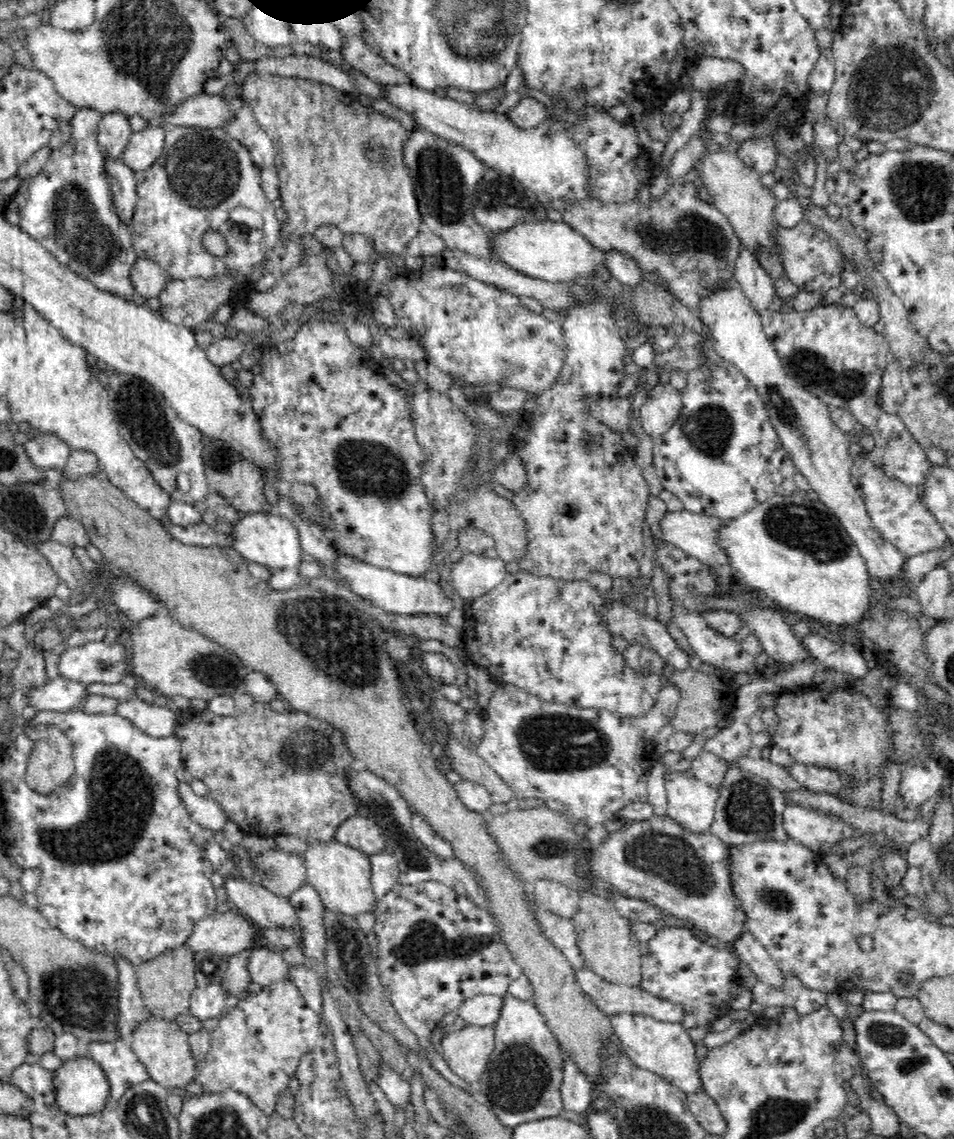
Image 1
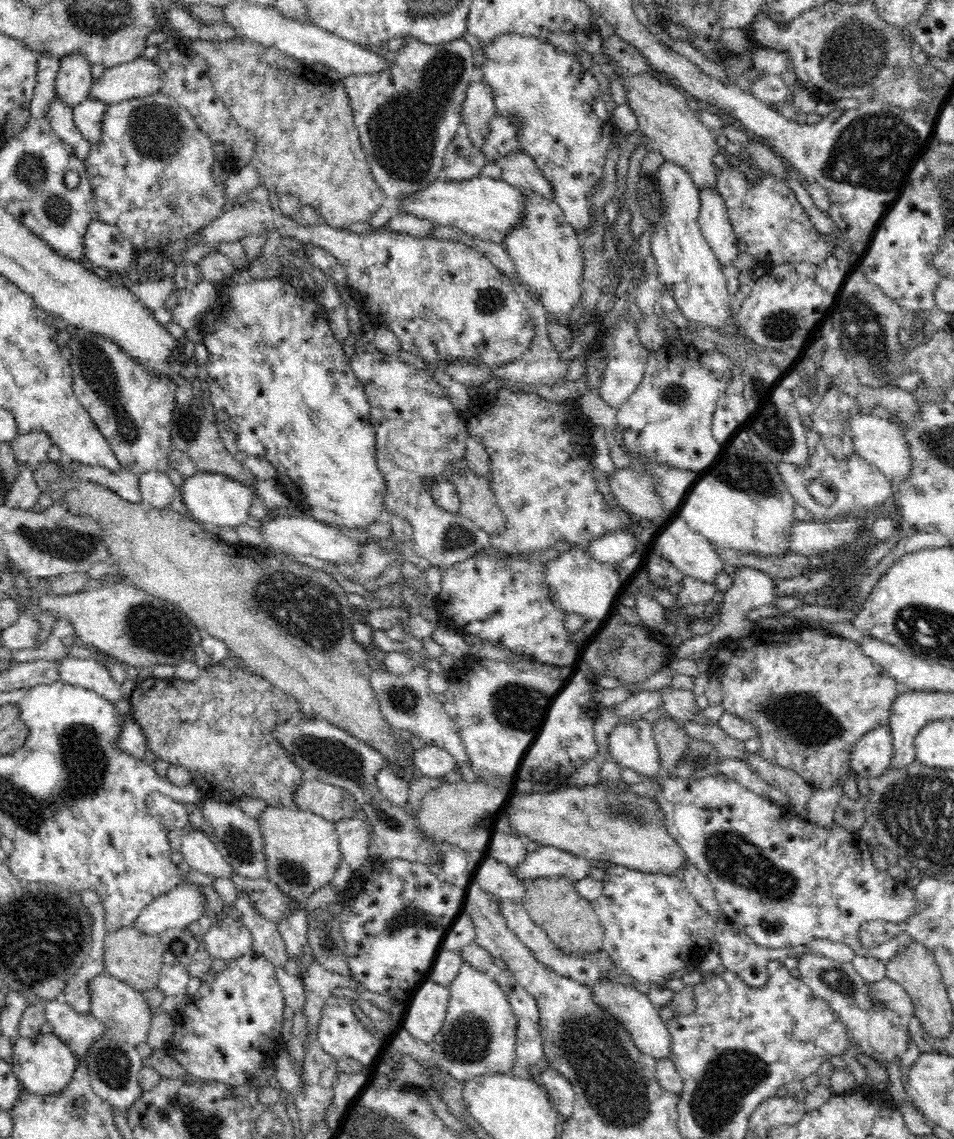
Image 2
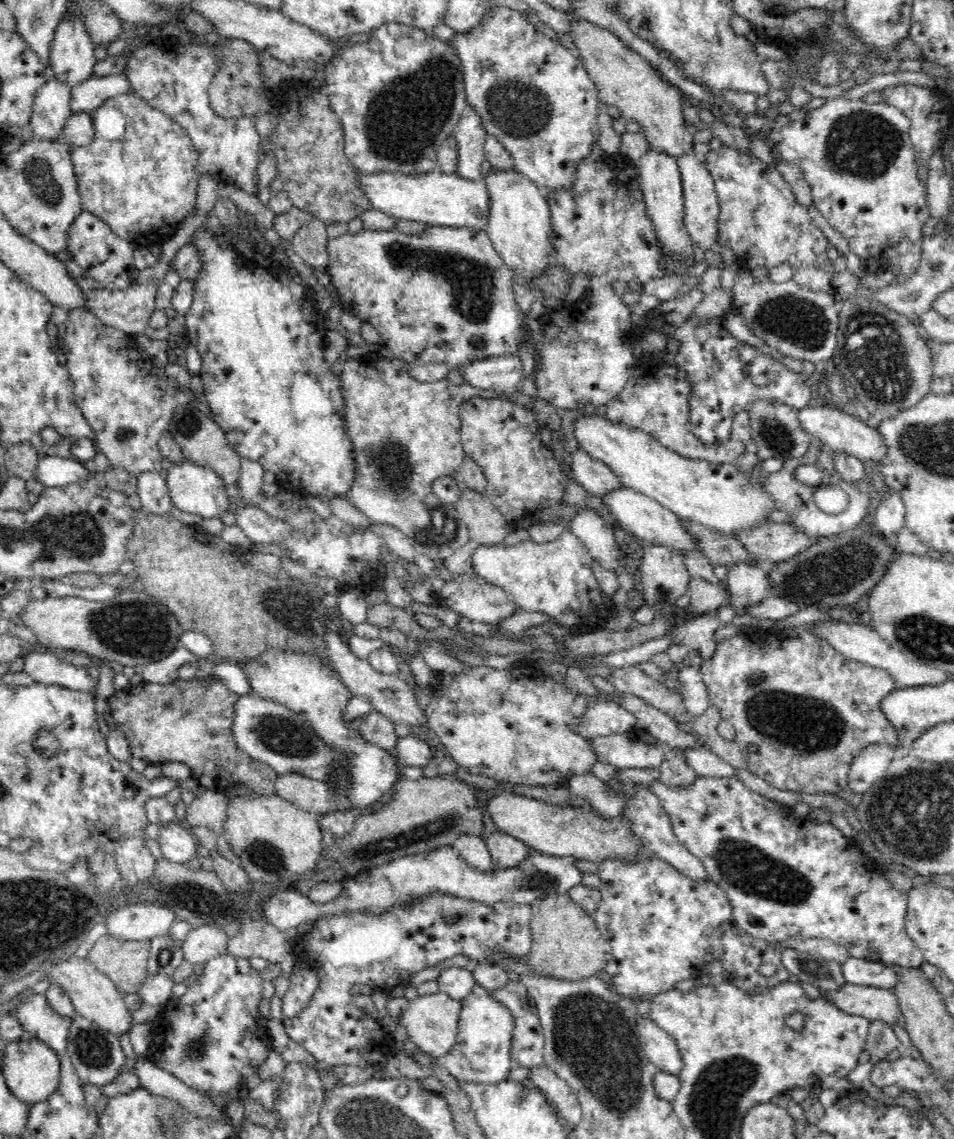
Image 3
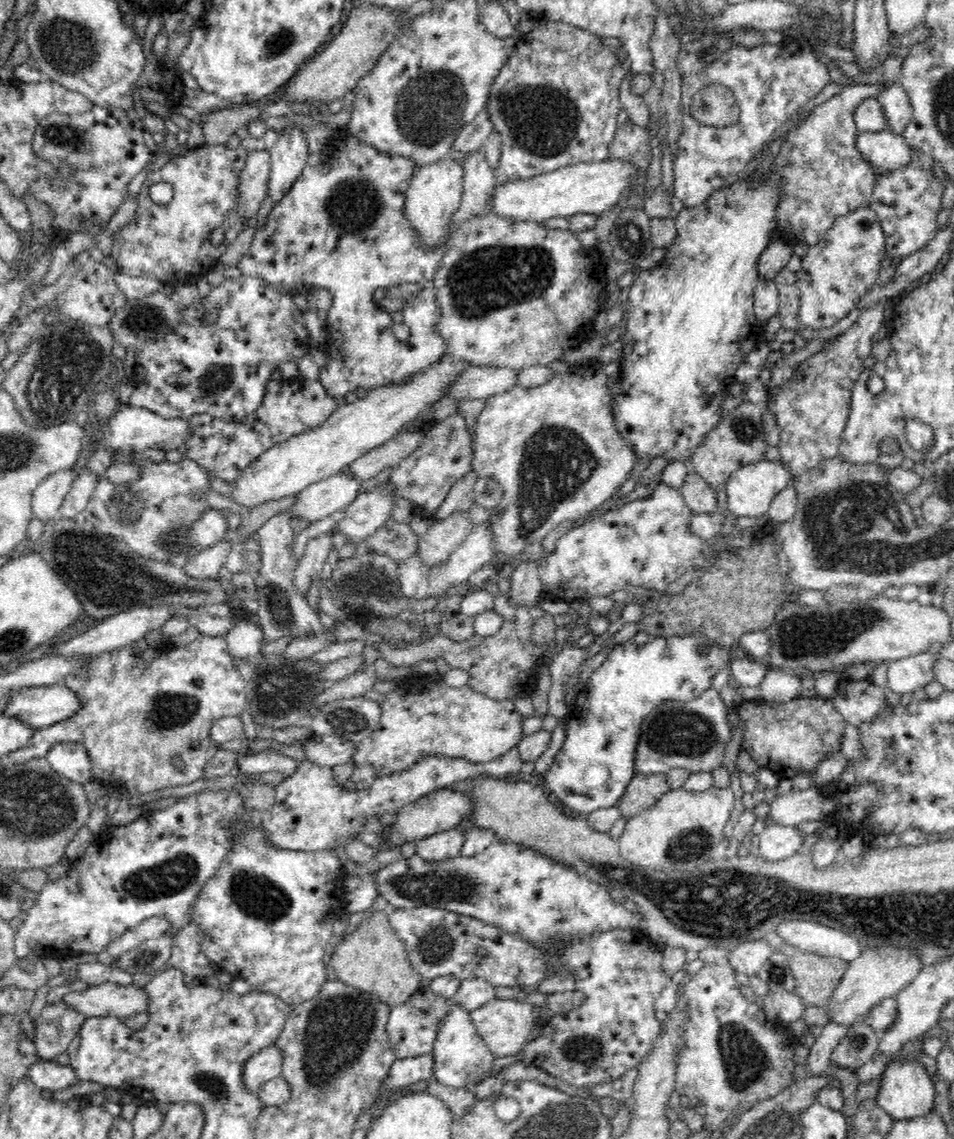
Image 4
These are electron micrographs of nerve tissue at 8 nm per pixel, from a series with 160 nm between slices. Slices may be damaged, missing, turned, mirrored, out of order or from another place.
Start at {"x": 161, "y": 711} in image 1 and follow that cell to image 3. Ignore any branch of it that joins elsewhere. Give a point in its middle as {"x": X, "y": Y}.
{"x": 47, "y": 669}

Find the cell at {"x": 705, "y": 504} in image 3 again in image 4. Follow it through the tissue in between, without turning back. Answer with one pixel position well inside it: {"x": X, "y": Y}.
{"x": 353, "y": 428}

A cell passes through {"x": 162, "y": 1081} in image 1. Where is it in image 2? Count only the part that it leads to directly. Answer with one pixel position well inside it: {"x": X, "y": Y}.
{"x": 123, "y": 1010}

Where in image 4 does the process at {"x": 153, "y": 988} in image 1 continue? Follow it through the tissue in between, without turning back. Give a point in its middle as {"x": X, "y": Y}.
{"x": 815, "y": 978}

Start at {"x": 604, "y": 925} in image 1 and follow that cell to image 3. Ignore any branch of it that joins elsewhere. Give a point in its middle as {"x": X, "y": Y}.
{"x": 567, "y": 944}

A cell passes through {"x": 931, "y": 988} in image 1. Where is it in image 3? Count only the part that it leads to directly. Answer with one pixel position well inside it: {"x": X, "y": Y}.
{"x": 942, "y": 1046}

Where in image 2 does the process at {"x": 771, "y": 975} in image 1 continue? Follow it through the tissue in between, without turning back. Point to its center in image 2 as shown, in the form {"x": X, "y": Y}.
{"x": 699, "y": 885}

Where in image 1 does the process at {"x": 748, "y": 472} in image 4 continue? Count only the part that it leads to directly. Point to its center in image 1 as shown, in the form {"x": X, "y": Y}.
{"x": 270, "y": 540}

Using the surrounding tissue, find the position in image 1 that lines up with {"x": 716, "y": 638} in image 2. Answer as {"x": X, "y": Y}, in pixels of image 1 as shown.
{"x": 762, "y": 686}

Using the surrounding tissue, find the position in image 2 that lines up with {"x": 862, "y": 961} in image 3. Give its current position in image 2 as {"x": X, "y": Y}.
{"x": 859, "y": 959}

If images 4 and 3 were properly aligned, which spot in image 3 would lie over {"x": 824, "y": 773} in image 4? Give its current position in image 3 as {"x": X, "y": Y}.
{"x": 110, "y": 768}

